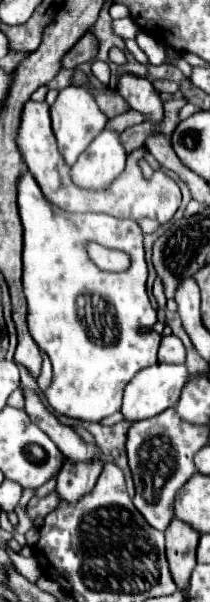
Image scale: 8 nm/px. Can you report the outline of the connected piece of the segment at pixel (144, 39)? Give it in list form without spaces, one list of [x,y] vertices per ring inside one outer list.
[[[138,30],[136,42],[144,50],[144,54],[148,56],[150,64],[162,64],[164,62],[164,58],[166,58],[164,56],[164,46],[158,40],[154,40],[150,34],[146,34],[144,30]]]

